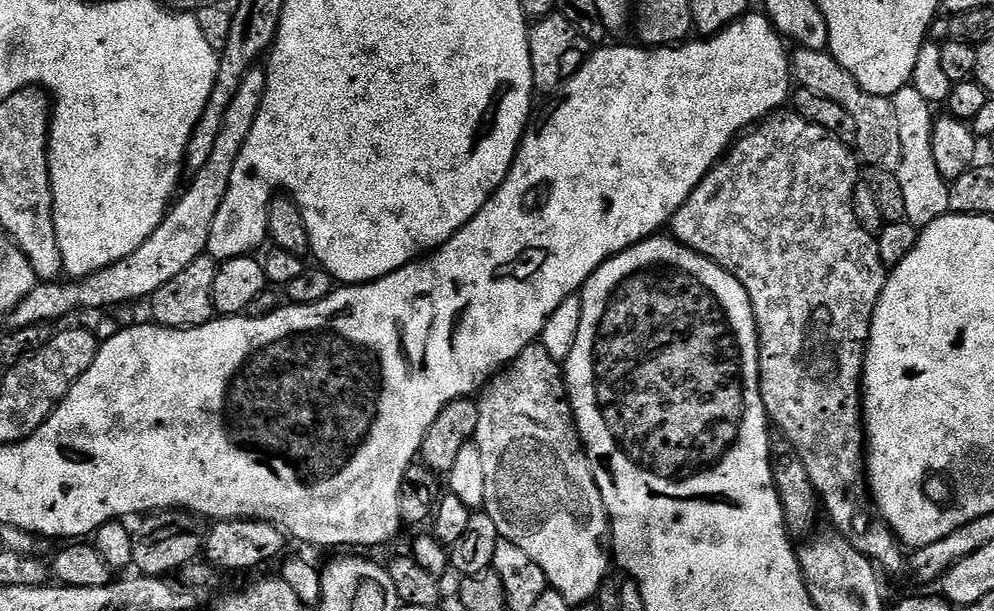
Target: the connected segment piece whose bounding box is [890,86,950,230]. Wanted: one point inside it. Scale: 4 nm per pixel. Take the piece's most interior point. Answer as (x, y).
(925, 191)

